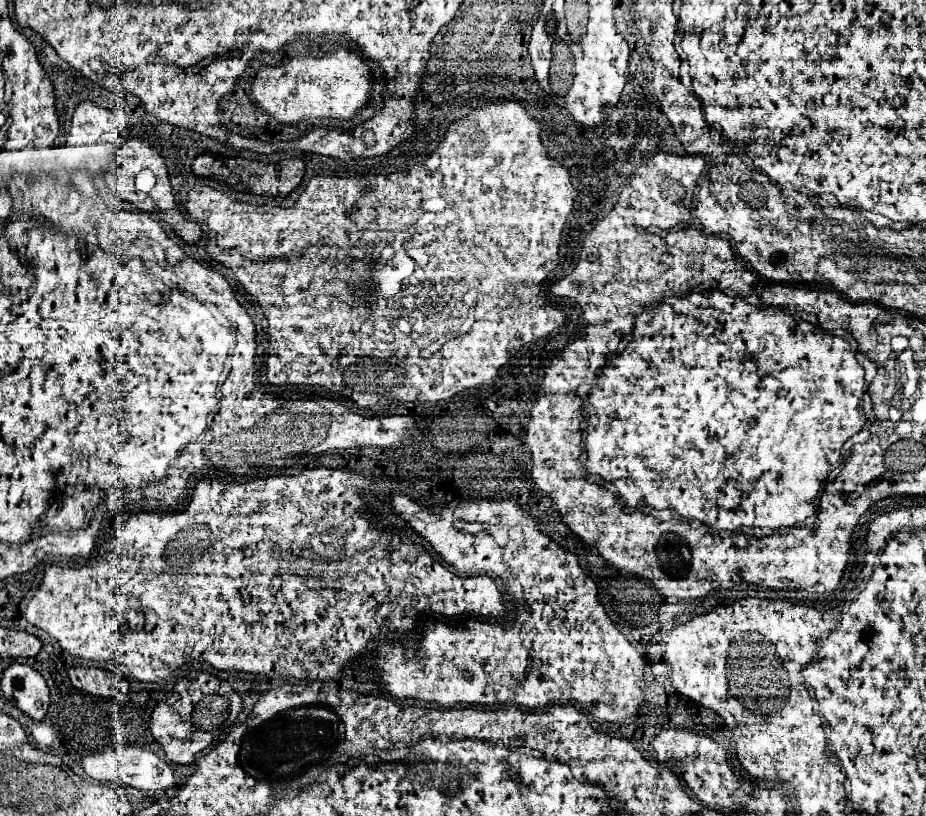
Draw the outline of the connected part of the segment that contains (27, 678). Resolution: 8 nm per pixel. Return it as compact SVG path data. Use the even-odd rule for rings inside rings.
M11 663L1 677L1 691L25 715L41 721L49 709L49 687L39 671L23 663Z

